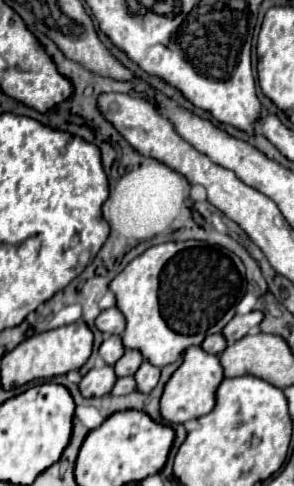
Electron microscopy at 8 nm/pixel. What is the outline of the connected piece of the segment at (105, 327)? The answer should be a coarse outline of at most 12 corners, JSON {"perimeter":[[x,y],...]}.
{"perimeter":[[117,306],[103,310],[95,326],[103,334],[125,332],[125,316]]}

